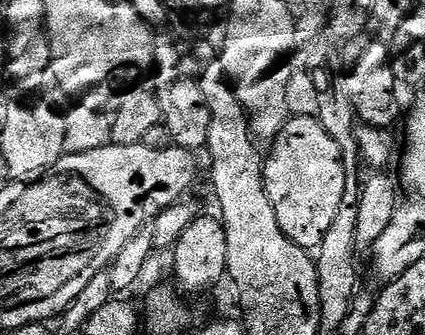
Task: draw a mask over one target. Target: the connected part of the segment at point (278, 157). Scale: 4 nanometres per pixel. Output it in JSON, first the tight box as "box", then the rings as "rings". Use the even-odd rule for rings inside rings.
{"box":[264,114,343,249],"rings":[[[312,114],[290,118],[272,147],[273,152],[264,160],[265,188],[271,209],[275,209],[275,217],[279,217],[279,229],[283,229],[295,245],[316,249],[323,237],[327,237],[327,229],[331,229],[331,221],[335,221],[339,205],[343,205],[343,153]]]}

